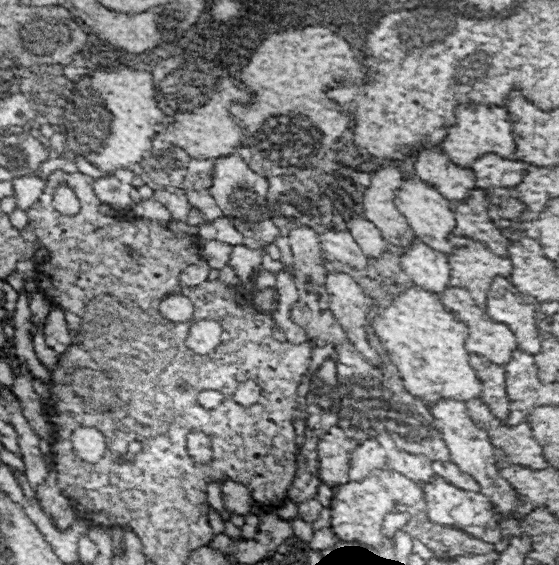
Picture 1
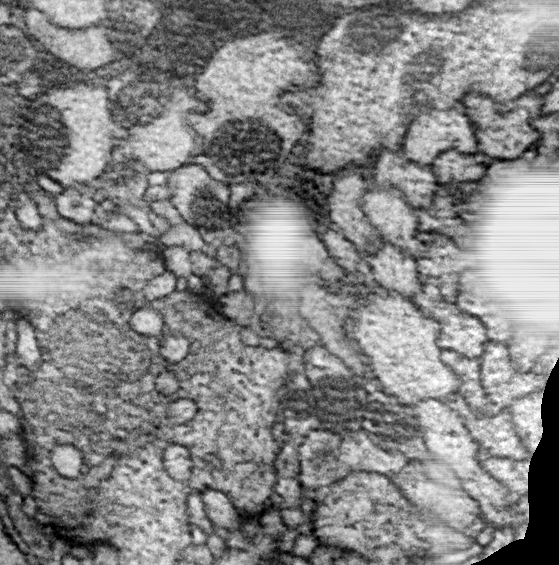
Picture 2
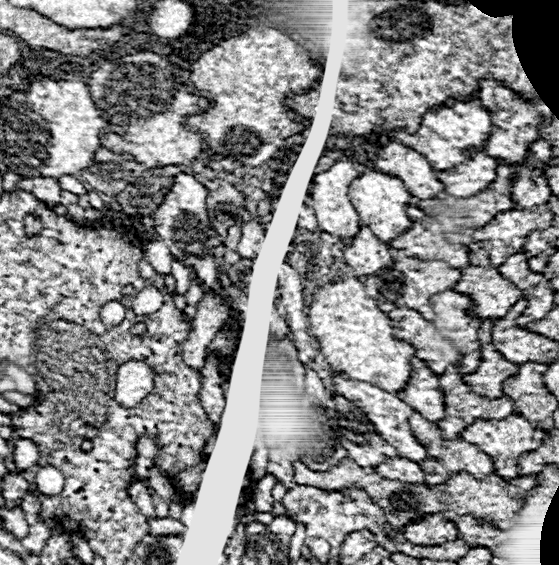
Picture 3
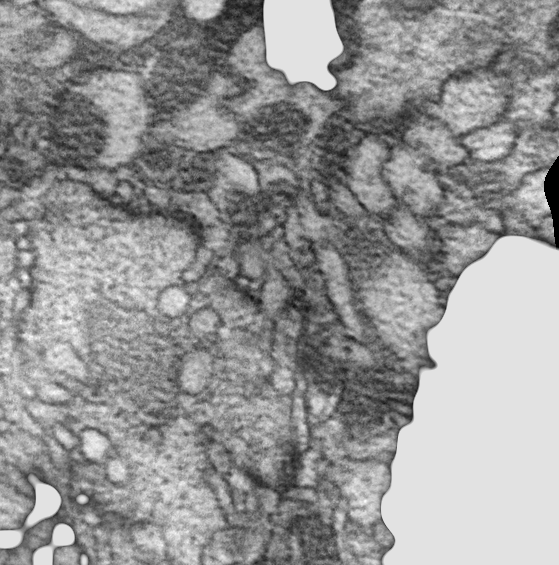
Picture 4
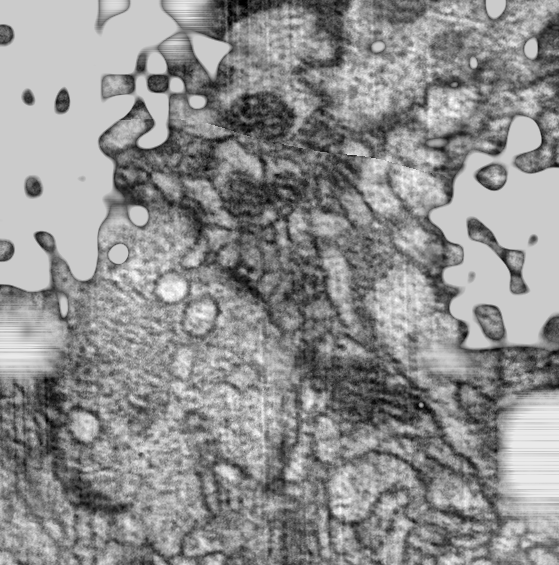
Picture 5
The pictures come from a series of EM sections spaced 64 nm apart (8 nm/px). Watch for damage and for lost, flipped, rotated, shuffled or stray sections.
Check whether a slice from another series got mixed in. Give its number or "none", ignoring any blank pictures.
none

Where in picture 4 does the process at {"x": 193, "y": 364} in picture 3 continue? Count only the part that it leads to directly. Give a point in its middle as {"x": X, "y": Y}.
{"x": 275, "y": 292}

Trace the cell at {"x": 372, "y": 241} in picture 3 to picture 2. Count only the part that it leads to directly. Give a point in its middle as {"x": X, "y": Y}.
{"x": 396, "y": 272}

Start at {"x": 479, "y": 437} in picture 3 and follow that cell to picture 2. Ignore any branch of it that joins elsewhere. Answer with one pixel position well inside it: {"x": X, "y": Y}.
{"x": 535, "y": 415}

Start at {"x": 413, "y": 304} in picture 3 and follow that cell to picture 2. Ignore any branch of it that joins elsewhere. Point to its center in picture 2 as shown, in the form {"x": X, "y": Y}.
{"x": 442, "y": 263}

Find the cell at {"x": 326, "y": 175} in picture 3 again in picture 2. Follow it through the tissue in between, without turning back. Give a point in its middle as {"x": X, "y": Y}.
{"x": 345, "y": 201}

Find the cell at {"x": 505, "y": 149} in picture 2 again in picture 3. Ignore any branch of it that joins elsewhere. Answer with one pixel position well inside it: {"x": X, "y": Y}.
{"x": 516, "y": 121}

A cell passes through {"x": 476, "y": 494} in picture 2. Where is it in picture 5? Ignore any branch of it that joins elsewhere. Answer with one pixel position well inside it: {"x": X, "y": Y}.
{"x": 460, "y": 429}

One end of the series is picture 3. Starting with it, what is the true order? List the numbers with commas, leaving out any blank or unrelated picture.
3, 4, 5, 1, 2

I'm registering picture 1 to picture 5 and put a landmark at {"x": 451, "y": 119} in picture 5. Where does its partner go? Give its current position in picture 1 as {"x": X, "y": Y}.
{"x": 482, "y": 138}

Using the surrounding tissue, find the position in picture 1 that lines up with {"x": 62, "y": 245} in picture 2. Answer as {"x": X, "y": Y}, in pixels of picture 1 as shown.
{"x": 96, "y": 229}

